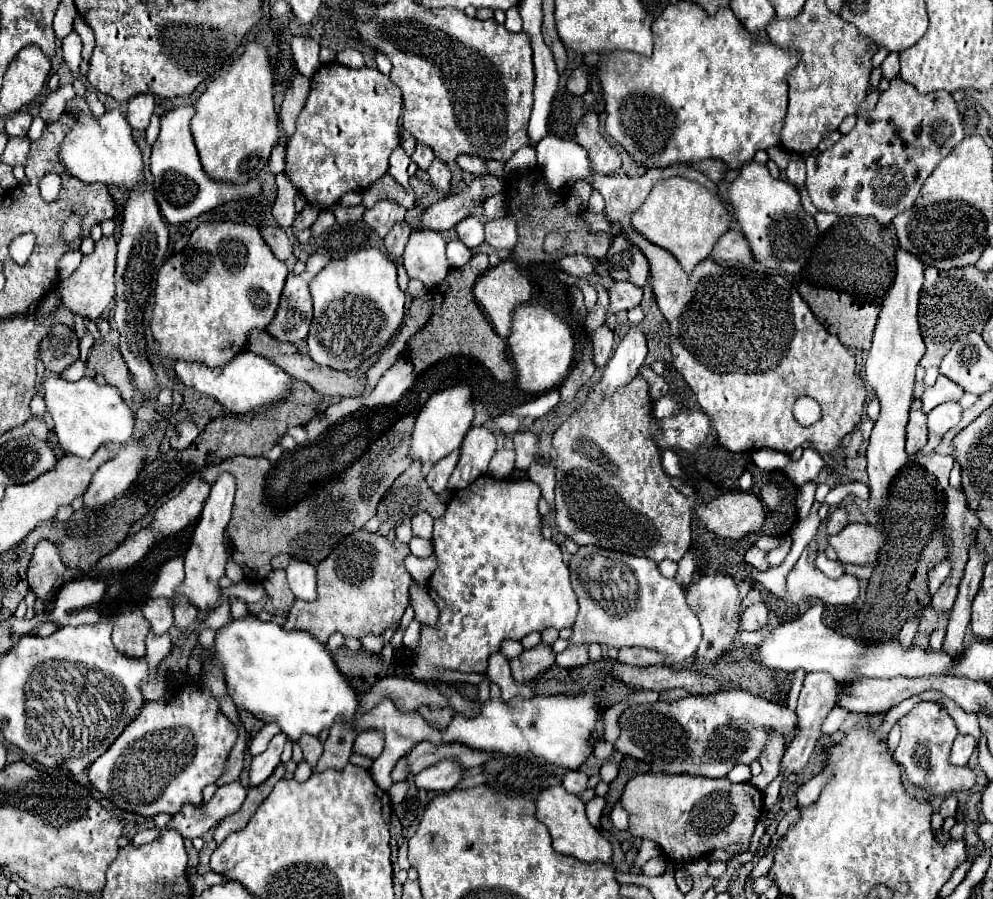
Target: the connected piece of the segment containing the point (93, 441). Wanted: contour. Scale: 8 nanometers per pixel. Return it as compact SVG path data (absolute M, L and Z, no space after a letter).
M50 376L44 382L46 408L54 420L54 432L66 454L90 458L104 444L126 444L134 434L134 410L122 400L120 392L110 386L98 386L94 378L66 382L60 376Z

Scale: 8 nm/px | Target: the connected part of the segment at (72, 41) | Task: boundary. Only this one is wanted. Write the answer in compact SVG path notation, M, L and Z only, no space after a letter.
M70 32L64 40L62 40L62 56L68 64L68 68L75 74L80 72L80 62L82 62L82 40L78 36L78 32Z

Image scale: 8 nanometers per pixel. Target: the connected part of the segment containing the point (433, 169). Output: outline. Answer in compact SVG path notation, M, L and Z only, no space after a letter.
M434 158L434 162L430 164L430 168L426 172L428 172L430 182L434 184L436 190L446 192L450 188L450 170L448 170L448 166L440 158Z

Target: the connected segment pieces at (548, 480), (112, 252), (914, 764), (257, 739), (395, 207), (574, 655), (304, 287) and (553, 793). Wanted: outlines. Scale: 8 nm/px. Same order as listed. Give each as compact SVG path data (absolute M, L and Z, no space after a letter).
M536 460L530 466L528 476L534 484L540 486L542 498L546 498L546 502L550 504L550 510L554 510L554 470L552 470L552 466L544 460Z
M100 238L96 242L94 254L84 256L80 268L64 282L60 282L62 304L80 316L88 316L90 320L100 318L100 314L108 308L108 304L116 298L116 240L114 238Z
M922 702L914 706L906 716L899 720L900 744L896 748L894 760L906 770L908 782L918 790L918 796L924 800L932 800L936 796L950 796L956 792L970 792L976 786L976 774L964 772L966 768L950 764L950 748L958 734L954 720L946 712L944 706L934 702Z
M266 724L266 726L254 736L254 740L252 740L252 744L250 744L250 754L252 754L252 756L262 754L262 752L268 748L268 742L270 742L278 732L280 732L280 728L276 728L274 724Z
M380 200L376 202L374 208L364 212L364 222L370 228L374 228L380 238L384 238L394 224L404 220L404 214L406 214L404 206L396 204L394 200Z
M570 646L564 652L560 652L556 656L556 664L564 666L564 668L576 668L576 666L584 666L588 662L588 650L586 646Z
M312 254L306 260L306 270L298 276L288 276L286 286L280 298L280 310L268 326L268 334L282 342L298 342L308 336L308 328L312 322L312 296L310 296L310 280L330 262L328 256Z
M552 786L552 788L542 790L540 796L536 798L536 818L542 824L546 824L546 828L550 830L552 844L554 844L556 852L574 856L574 858L578 858L582 862L596 862L596 860L610 862L612 846L588 822L588 818L584 814L584 804L580 802L580 798L576 794L570 794L560 786Z

